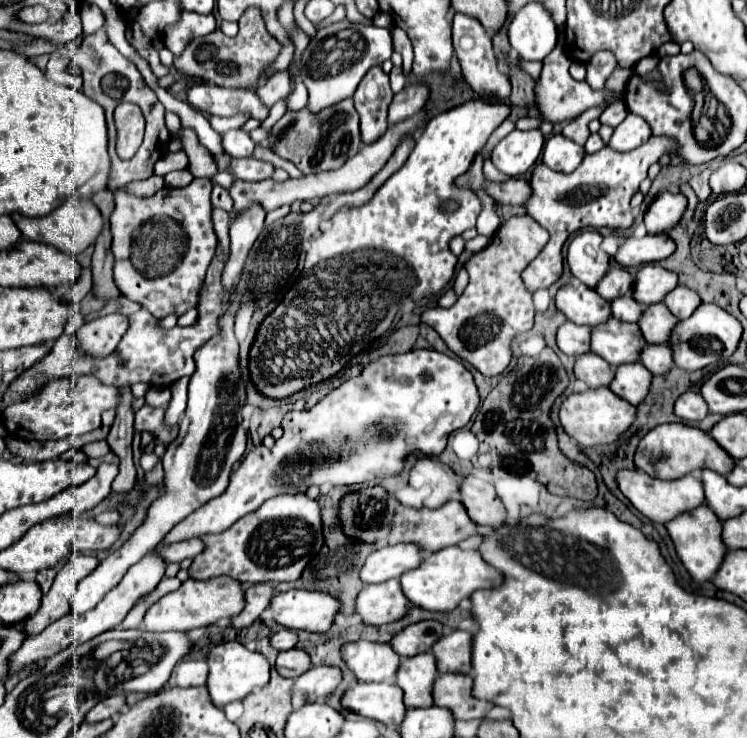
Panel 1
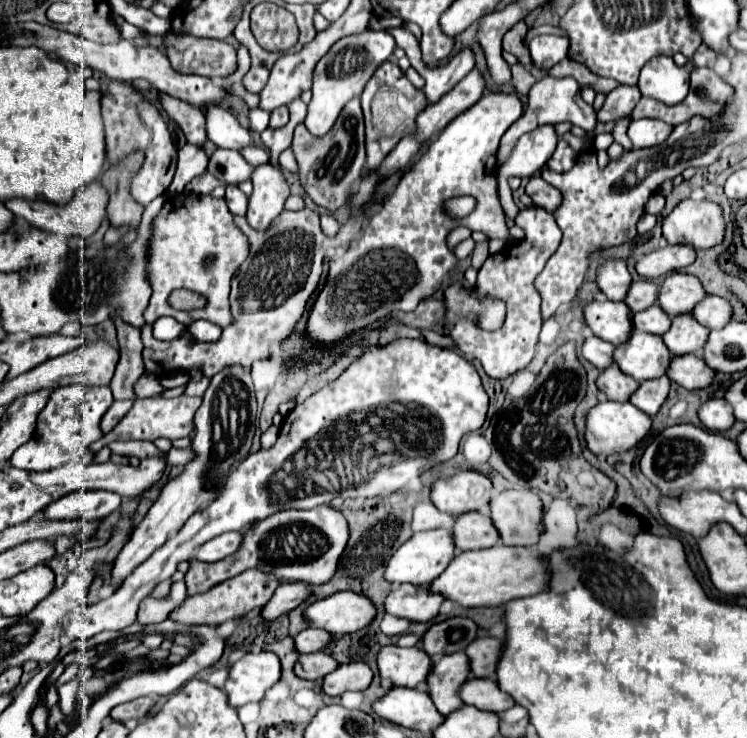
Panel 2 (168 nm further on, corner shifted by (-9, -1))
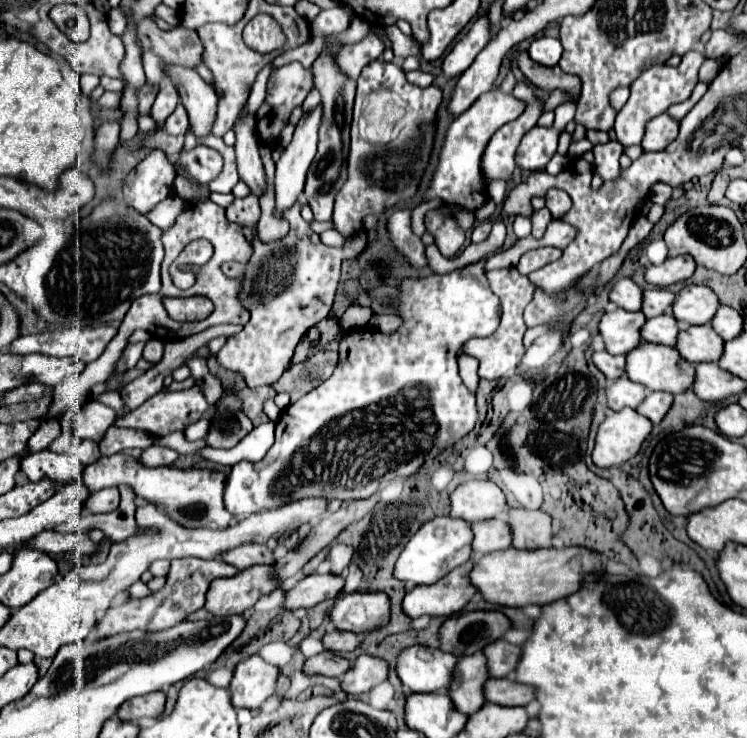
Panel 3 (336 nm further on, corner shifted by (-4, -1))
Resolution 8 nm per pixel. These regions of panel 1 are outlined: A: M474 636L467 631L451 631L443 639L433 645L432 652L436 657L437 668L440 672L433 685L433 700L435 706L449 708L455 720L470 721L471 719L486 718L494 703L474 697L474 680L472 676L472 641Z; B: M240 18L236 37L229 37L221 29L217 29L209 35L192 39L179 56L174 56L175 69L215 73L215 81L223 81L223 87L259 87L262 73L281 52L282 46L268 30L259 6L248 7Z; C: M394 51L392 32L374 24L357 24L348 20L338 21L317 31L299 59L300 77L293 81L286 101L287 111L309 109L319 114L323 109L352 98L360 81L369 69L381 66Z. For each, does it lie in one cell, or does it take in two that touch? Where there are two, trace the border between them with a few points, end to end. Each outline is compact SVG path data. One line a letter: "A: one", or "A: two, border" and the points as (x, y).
A: two, border (440, 674), (444, 672), (471, 674)
B: one
C: two, border (299, 78), (307, 92), (306, 107)

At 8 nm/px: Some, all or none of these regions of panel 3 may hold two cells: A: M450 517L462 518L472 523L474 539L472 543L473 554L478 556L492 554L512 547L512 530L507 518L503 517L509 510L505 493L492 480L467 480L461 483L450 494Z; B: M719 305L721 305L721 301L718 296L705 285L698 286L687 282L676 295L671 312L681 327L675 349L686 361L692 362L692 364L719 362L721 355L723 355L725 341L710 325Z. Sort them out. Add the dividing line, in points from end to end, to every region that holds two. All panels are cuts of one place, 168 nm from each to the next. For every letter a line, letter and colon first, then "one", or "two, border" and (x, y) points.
A: two, border (502, 517), (492, 517), (472, 523)
B: two, border (709, 324), (683, 324), (681, 326)

